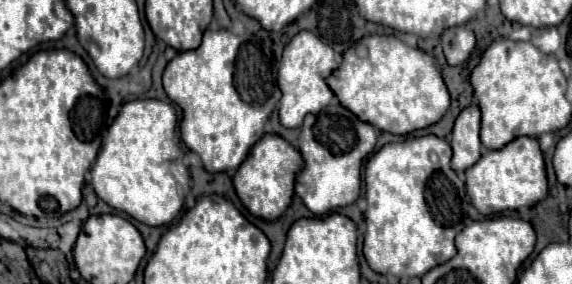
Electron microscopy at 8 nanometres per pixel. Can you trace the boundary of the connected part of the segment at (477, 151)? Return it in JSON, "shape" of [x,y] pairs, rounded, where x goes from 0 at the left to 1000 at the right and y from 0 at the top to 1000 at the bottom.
{"shape":[[[816,373],[795,423],[788,521],[792,521],[792,563],[788,592],[795,606],[816,599],[823,577],[830,577],[841,549],[841,486],[837,486],[837,444],[841,444],[841,387],[837,373]]]}

